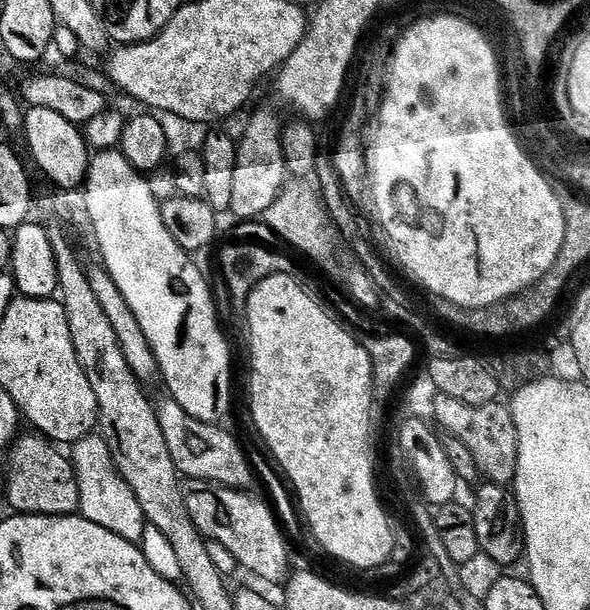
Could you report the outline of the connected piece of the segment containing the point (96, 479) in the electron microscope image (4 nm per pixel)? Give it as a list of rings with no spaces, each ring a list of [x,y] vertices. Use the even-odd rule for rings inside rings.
[[[91,433],[73,444],[74,469],[76,471],[76,485],[78,487],[78,513],[82,518],[116,533],[117,536],[128,540],[129,543],[142,541],[144,531],[148,529],[146,517],[140,507],[136,495],[129,484],[117,471],[110,449],[97,433]]]

